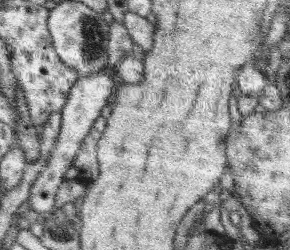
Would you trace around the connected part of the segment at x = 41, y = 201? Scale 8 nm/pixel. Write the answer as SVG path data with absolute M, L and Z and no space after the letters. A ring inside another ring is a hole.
M106 70L91 76L79 77L77 82L74 83L73 90L70 91L70 96L61 110L61 130L57 135L54 151L51 151L46 167L37 175L30 188L28 202L29 208L33 212L51 214L55 210L55 194L57 194L61 182L66 180L65 172L74 164L81 143L89 134L93 124L101 117L101 108L112 100L118 83L115 75L106 72Z

